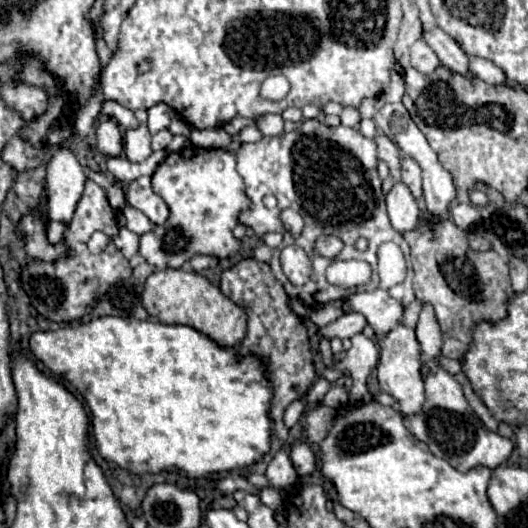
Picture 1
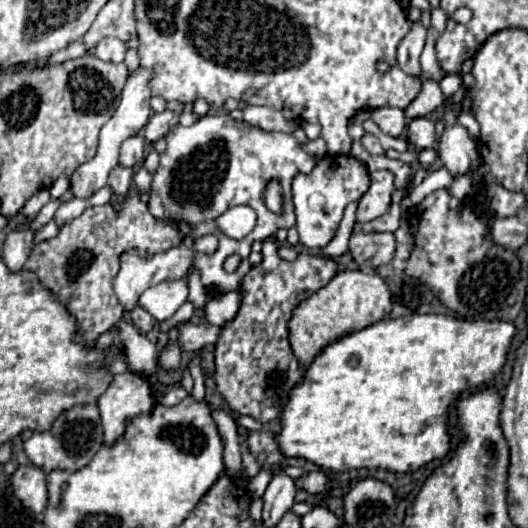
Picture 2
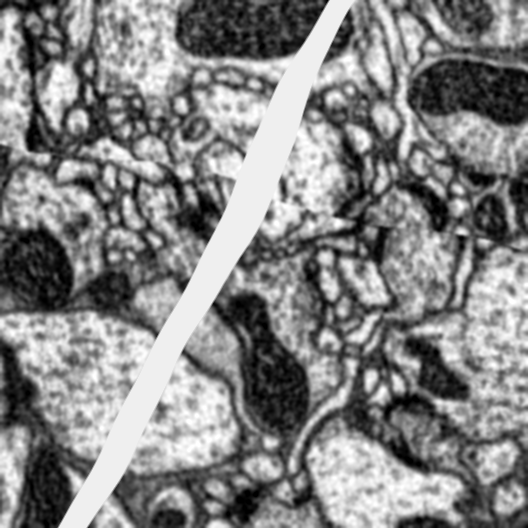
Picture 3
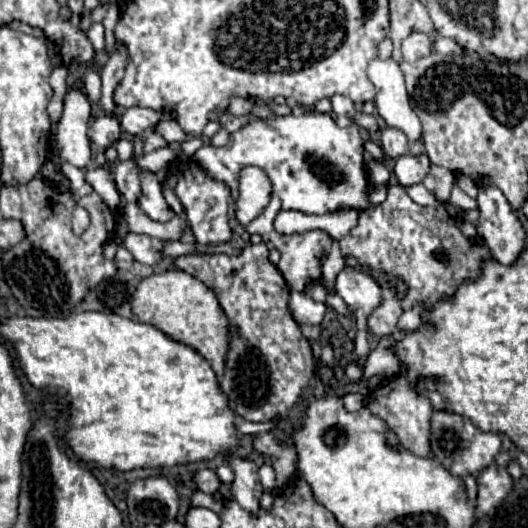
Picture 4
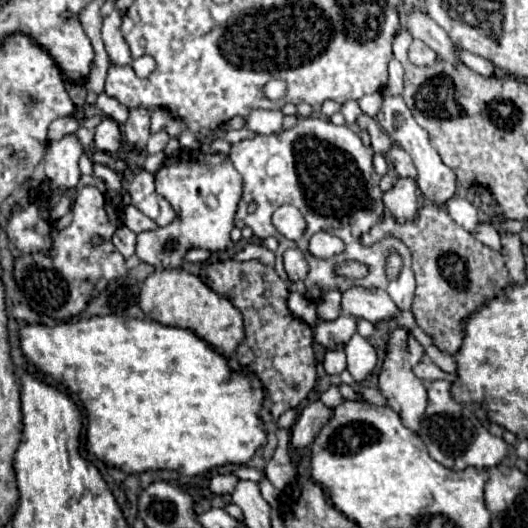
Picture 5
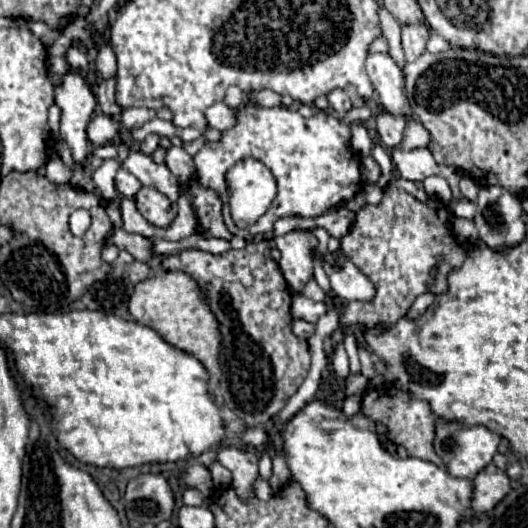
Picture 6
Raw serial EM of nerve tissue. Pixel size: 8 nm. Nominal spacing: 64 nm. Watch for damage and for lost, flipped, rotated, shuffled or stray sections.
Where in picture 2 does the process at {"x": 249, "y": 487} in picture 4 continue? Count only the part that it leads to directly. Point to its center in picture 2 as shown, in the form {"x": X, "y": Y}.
{"x": 278, "y": 498}

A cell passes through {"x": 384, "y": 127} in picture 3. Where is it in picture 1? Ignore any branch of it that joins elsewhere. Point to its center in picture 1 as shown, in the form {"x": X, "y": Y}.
{"x": 411, "y": 172}

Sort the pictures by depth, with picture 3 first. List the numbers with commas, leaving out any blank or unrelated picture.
3, 6, 4, 2, 5, 1

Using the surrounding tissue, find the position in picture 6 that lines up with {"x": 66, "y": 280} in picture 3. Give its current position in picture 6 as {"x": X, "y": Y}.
{"x": 61, "y": 281}

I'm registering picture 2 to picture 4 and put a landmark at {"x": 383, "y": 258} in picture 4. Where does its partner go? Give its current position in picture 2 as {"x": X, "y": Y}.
{"x": 144, "y": 258}

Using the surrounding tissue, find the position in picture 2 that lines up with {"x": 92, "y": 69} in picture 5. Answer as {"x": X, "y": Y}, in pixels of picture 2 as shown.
{"x": 435, "y": 69}

